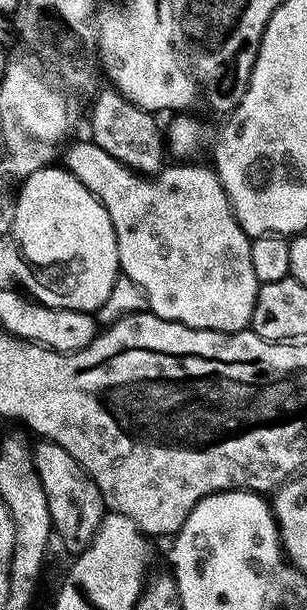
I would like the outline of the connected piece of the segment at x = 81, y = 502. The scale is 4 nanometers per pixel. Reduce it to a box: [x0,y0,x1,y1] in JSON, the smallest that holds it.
[32,439,106,554]

